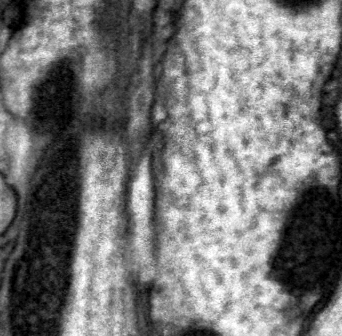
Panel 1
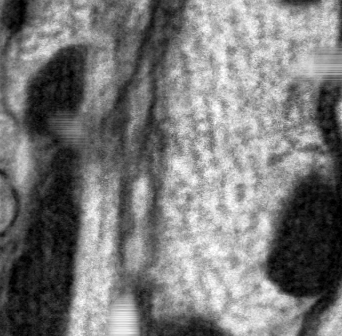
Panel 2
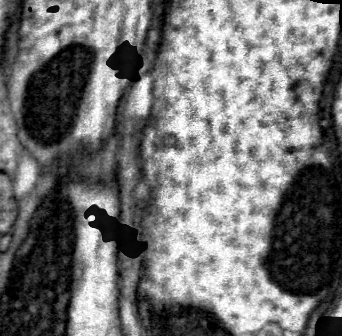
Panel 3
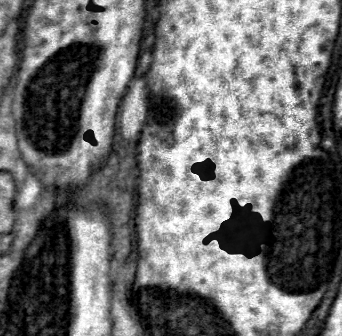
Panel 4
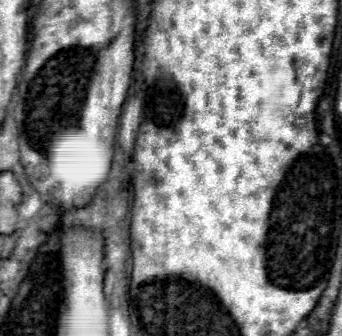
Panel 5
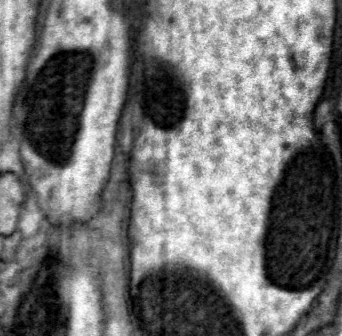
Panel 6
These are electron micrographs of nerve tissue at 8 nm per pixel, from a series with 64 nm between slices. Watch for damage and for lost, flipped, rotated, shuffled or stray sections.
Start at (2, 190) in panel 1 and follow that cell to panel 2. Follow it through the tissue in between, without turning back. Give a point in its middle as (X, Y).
(0, 204)

